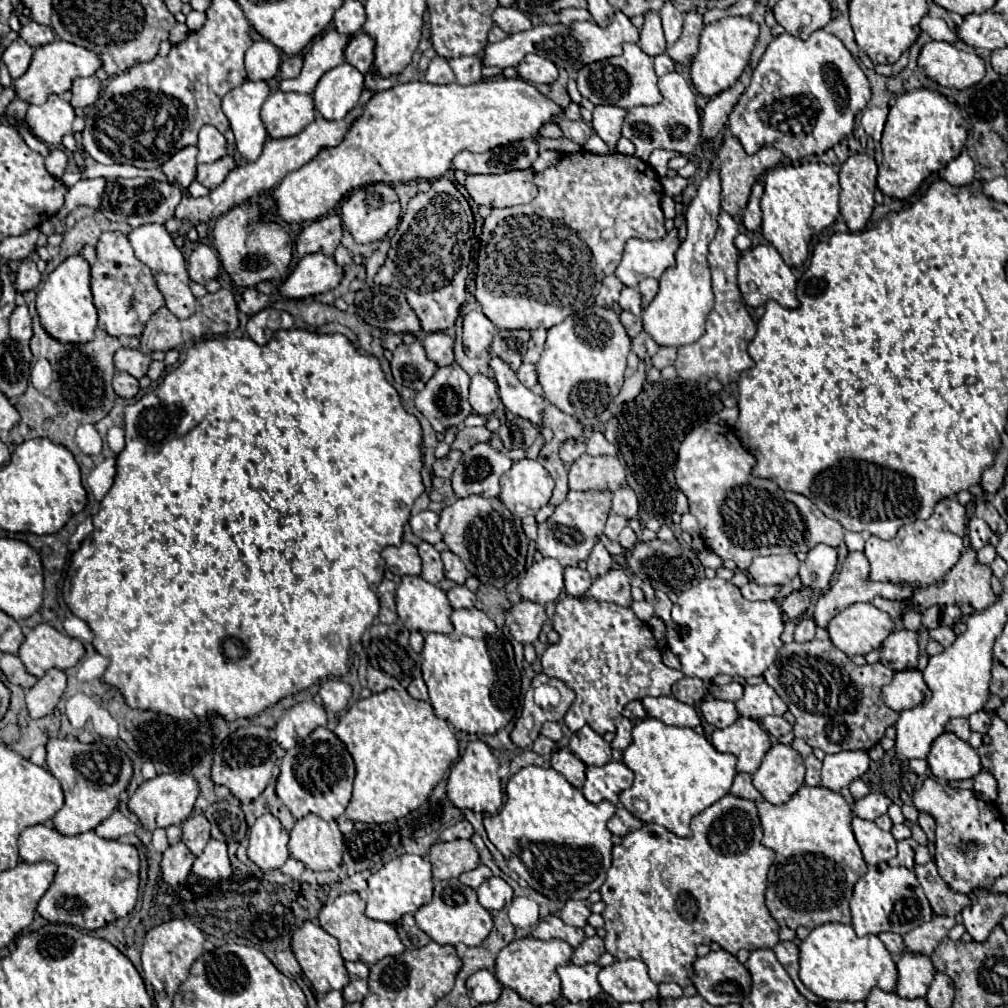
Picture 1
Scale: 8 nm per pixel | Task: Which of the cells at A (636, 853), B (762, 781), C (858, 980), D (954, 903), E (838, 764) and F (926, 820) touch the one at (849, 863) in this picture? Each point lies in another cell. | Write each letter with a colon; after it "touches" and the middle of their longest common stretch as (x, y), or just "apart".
A: touches (770, 867)
B: touches (784, 801)
C: touches (829, 922)
D: apart
E: touches (828, 789)
F: apart

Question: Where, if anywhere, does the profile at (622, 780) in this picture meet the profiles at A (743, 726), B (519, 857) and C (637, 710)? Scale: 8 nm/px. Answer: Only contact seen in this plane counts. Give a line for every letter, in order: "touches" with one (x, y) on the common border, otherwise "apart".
A: apart
B: touches (596, 803)
C: apart

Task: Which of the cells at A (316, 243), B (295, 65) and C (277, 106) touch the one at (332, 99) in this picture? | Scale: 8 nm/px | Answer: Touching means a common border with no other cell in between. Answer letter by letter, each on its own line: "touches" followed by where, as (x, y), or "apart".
A: apart
B: apart
C: touches (314, 104)

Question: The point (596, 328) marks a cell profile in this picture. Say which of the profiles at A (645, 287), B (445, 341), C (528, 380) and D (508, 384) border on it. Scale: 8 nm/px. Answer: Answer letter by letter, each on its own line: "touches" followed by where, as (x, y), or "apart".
A: apart
B: apart
C: touches (537, 375)
D: touches (543, 397)

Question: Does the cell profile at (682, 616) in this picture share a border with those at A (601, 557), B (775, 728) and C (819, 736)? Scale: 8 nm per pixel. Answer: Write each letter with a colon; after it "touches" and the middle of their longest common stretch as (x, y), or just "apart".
A: apart
B: apart
C: touches (774, 659)

